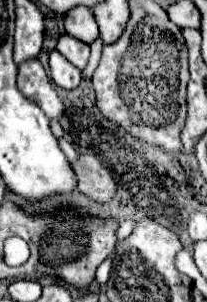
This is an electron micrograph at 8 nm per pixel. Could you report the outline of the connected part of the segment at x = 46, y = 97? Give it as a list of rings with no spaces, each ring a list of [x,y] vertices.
[[[27,59],[19,65],[17,87],[27,99],[41,105],[41,109],[45,111],[45,115],[49,119],[63,117],[63,103],[61,103],[55,87],[51,85],[39,59]]]

